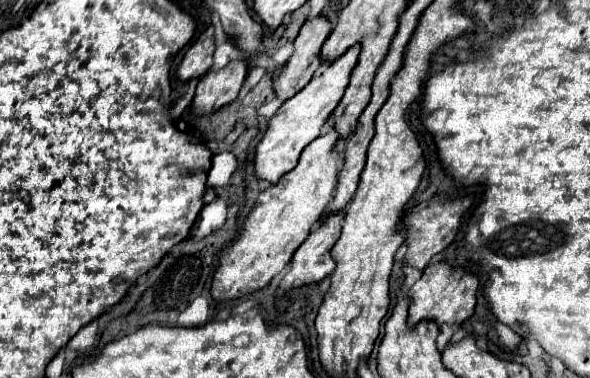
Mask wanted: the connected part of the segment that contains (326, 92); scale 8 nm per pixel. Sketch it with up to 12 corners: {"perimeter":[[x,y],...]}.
{"perimeter":[[358,45],[288,99],[256,145],[254,173],[278,183],[340,103]]}

